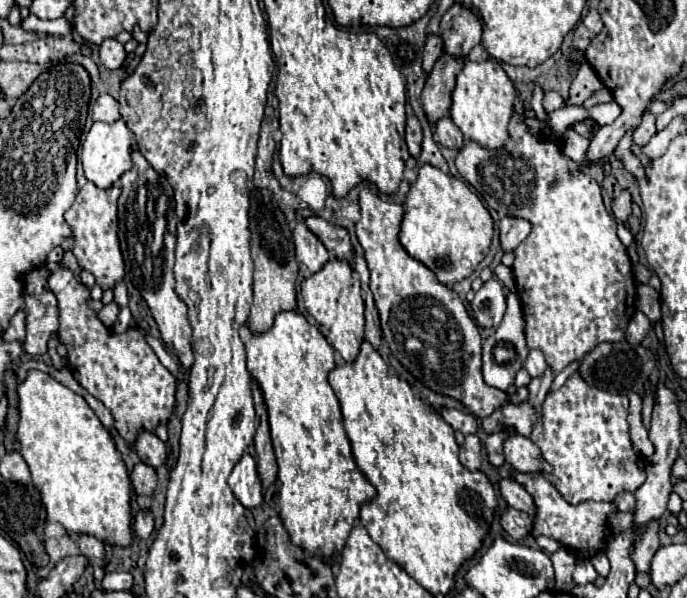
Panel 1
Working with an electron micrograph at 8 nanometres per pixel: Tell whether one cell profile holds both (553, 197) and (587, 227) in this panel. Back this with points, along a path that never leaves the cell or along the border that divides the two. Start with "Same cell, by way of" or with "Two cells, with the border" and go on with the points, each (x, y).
Same cell, by way of (571, 212)

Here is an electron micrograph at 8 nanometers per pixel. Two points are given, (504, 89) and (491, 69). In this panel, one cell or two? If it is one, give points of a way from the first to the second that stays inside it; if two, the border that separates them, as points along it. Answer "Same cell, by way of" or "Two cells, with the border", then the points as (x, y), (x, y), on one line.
Same cell, by way of (496, 86)

